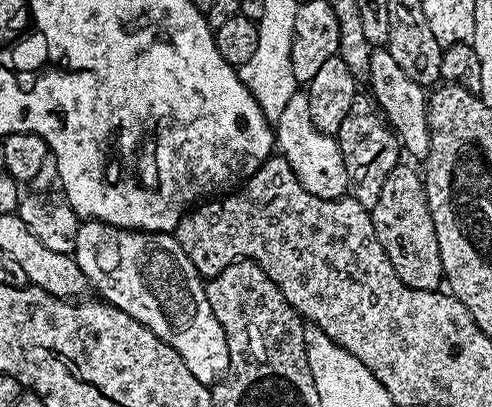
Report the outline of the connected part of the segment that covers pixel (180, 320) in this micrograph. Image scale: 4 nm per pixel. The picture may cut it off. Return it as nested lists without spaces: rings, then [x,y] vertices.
[[[84,220],[75,235],[75,250],[72,255],[78,262],[79,269],[87,277],[89,285],[98,290],[97,295],[105,303],[122,310],[157,334],[158,338],[162,338],[183,358],[194,378],[212,386],[226,373],[229,366],[227,336],[206,298],[204,278],[190,262],[175,235],[137,232],[135,229],[110,227],[99,220]]]

